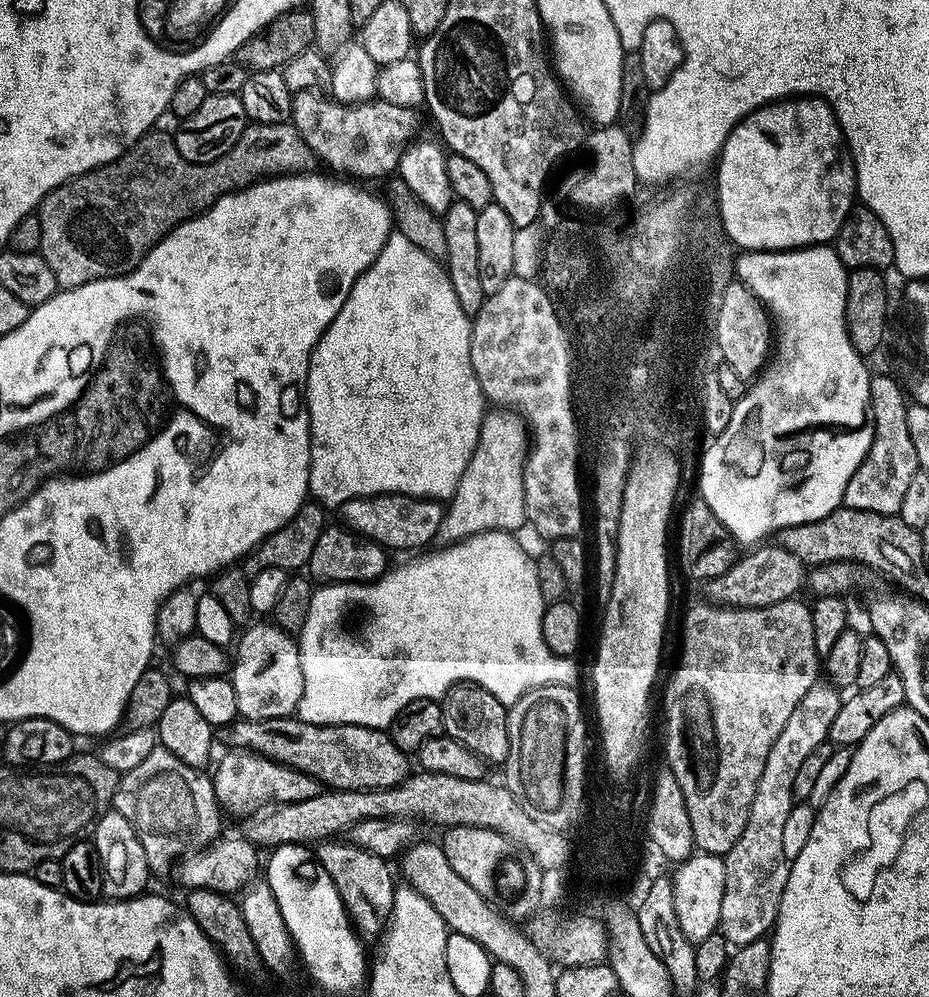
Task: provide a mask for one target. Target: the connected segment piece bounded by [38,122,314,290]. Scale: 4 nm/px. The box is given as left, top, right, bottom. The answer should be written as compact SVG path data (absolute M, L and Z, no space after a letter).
M253 124L244 129L242 138L214 162L199 164L190 162L178 154L178 146L173 137L164 132L146 132L138 142L131 144L124 153L94 170L84 172L73 180L58 186L49 196L45 196L38 209L42 226L42 242L39 254L54 270L59 289L77 288L95 280L106 280L111 276L124 276L133 272L144 261L144 255L163 236L173 232L184 221L199 216L214 207L222 196L229 192L241 192L243 188L257 183L258 178L286 176L309 171L314 157L303 141L294 124Z

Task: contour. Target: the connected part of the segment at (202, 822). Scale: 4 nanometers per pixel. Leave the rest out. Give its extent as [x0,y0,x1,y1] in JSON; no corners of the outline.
[126,747,221,873]

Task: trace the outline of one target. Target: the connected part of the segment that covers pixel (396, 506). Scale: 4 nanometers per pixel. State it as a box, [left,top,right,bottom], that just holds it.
[338,494,446,550]

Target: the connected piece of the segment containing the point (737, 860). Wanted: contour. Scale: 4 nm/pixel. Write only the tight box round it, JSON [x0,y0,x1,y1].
[719,682,842,946]

